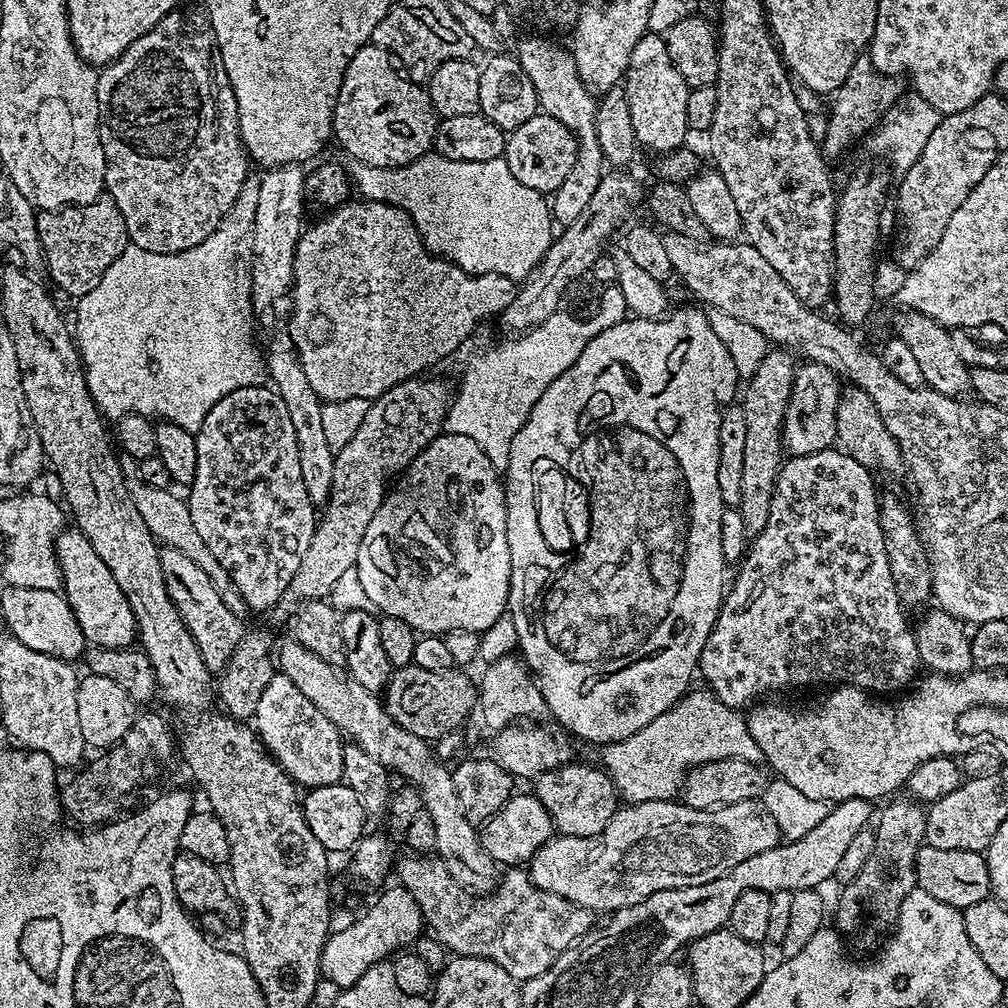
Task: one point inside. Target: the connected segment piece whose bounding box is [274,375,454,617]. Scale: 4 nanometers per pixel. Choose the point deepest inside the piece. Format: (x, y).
(399, 423)

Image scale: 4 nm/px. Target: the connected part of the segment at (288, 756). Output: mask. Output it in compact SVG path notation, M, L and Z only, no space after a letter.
M274 674L270 678L258 702L254 728L272 759L301 789L330 786L343 781L345 741L341 732L334 722L330 722L330 718L326 718L326 714L322 714L322 710L318 710L318 706L314 706L314 702L310 702L310 698L306 698L306 694L302 694L302 690L298 690L298 686L294 686L294 682L290 682L290 678L283 674Z

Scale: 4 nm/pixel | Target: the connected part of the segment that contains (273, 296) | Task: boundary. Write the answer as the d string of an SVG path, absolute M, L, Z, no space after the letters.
M284 164L267 169L261 176L258 190L258 210L254 214L254 246L252 247L252 311L264 324L276 320L280 298L287 297L293 284L293 266L297 242L304 226L302 214L306 205L305 171L296 164Z

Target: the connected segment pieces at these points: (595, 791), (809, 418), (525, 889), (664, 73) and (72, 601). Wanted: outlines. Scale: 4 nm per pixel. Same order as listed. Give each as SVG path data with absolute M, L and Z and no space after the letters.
M569 762L560 768L550 770L546 774L536 777L534 781L534 794L546 806L550 814L555 831L561 836L596 836L610 822L610 818L618 807L618 793L612 777L603 767L591 768L588 764Z
M804 362L797 367L792 397L784 419L784 447L792 456L809 456L833 447L838 402L842 391L839 379L841 377L827 364Z
M407 854L396 862L401 887L419 906L427 927L453 955L484 957L502 966L517 982L538 977L577 940L593 929L595 913L561 895L542 890L522 868L505 871L495 894L482 897L461 887L437 856Z
M645 34L634 46L626 79L622 86L630 102L630 122L634 122L634 134L641 149L649 148L657 154L669 154L680 148L689 139L686 122L687 82L678 74L674 62L670 62L668 41L660 34Z
M64 530L54 541L56 565L60 568L62 596L68 599L67 611L82 630L85 641L98 648L127 648L137 639L136 619L126 594L114 582L114 574L106 570L106 562L94 554L94 546L79 530Z

